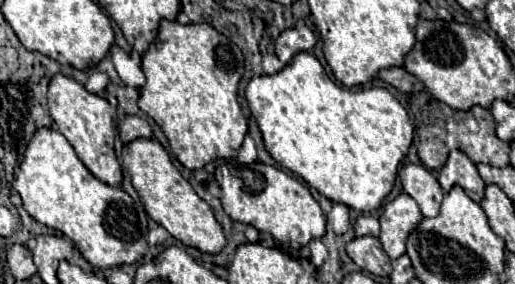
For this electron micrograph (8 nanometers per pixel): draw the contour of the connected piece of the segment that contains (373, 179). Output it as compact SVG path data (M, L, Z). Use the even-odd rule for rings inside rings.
M300 52L292 58L292 64L286 64L280 72L268 76L268 74L262 74L262 76L254 76L246 88L246 100L250 104L250 110L254 110L254 120L262 132L262 138L264 138L264 146L266 150L272 154L272 158L276 162L280 162L284 168L288 168L290 172L294 172L296 176L300 176L308 186L316 188L322 196L326 196L328 200L332 202L342 202L346 204L348 208L354 208L358 212L372 212L372 210L378 210L384 202L384 198L390 194L392 186L394 186L394 180L396 180L396 172L398 172L398 164L400 160L406 156L410 144L412 144L412 136L414 136L414 128L412 128L412 122L410 122L410 116L408 112L404 110L404 106L386 90L386 88L366 88L366 90L348 90L348 88L342 88L338 84L334 84L328 74L324 72L322 64L314 58L314 54L308 54L308 52Z

